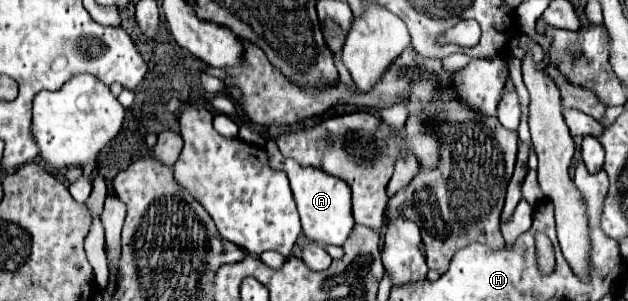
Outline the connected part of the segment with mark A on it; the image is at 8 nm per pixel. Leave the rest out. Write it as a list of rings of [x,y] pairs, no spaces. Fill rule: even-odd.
[[[274,141],[266,143],[266,153],[270,157],[270,167],[276,171],[284,171],[290,179],[290,187],[298,205],[300,213],[300,223],[302,223],[302,233],[306,239],[320,243],[320,245],[342,245],[352,227],[354,227],[354,217],[352,217],[352,199],[350,199],[350,187],[342,181],[336,179],[322,169],[316,167],[300,167],[294,159],[286,159]]]

